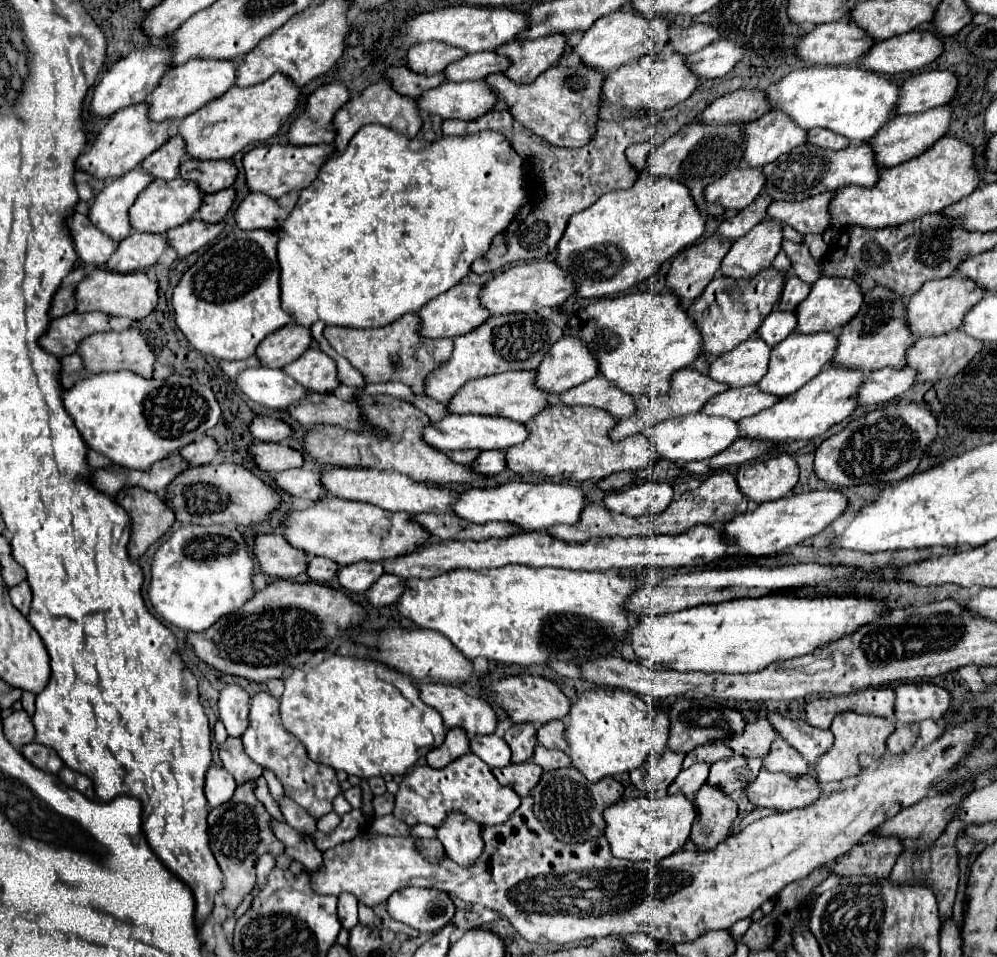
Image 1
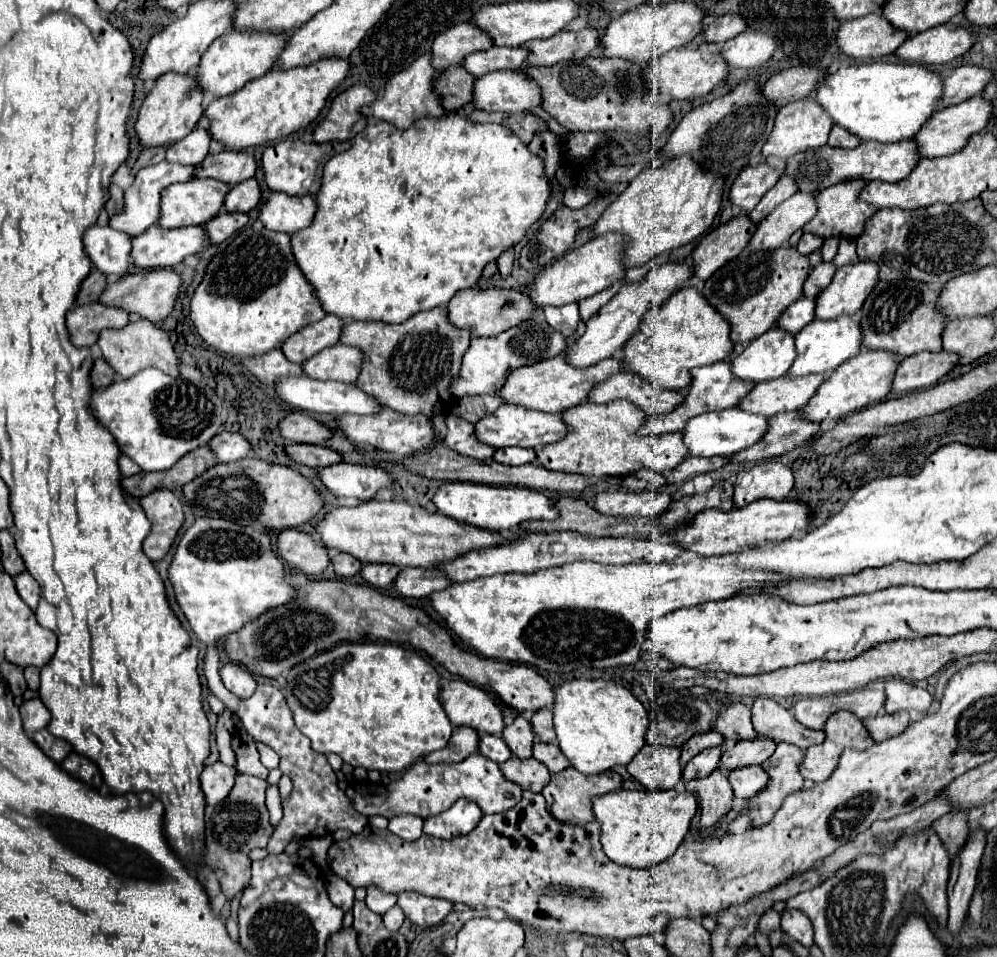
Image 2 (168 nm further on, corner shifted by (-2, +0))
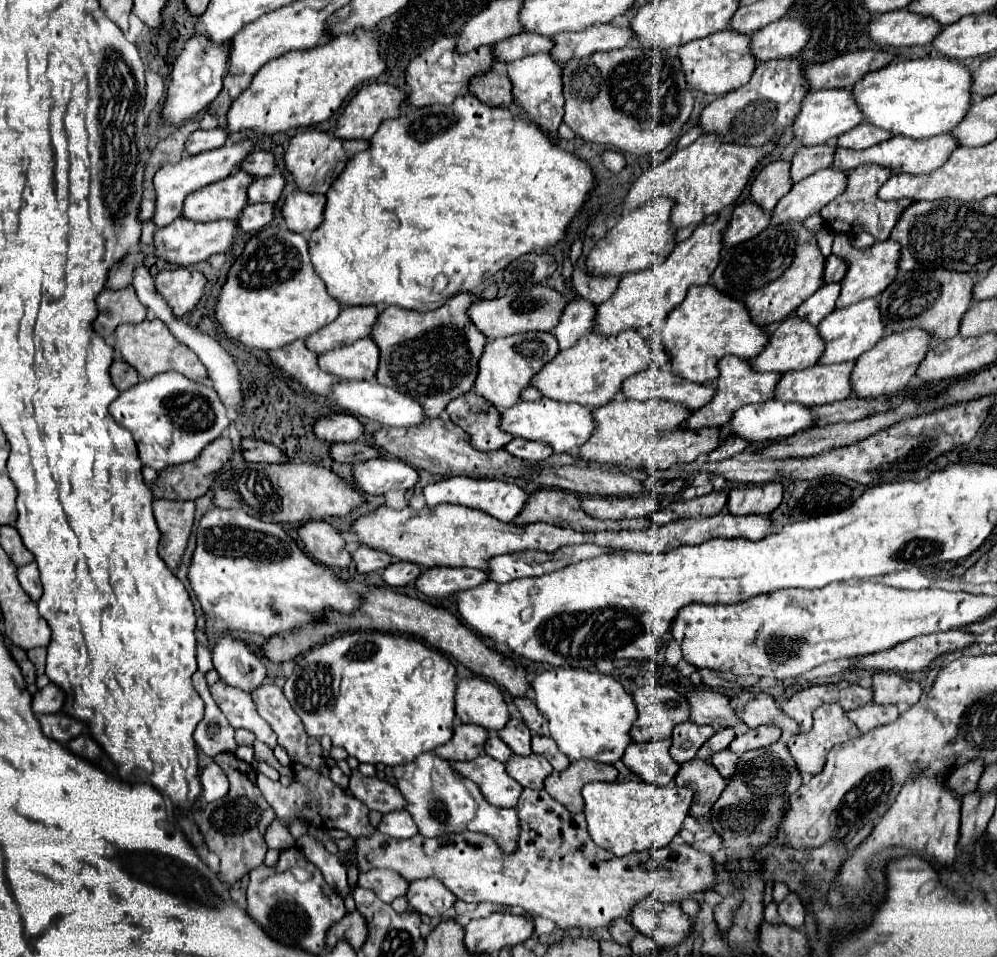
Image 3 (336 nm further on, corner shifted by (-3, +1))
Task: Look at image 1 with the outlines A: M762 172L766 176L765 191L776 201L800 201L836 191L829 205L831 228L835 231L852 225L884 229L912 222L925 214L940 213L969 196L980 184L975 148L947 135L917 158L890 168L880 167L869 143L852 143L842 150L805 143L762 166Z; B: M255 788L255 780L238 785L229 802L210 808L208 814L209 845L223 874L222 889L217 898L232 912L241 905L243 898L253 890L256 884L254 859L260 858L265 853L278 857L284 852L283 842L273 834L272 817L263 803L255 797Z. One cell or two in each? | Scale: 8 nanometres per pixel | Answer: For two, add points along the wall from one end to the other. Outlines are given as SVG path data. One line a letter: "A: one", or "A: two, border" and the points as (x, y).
A: two, border (880, 167), (877, 181), (871, 186), (851, 184), (844, 185), (836, 191)
B: one

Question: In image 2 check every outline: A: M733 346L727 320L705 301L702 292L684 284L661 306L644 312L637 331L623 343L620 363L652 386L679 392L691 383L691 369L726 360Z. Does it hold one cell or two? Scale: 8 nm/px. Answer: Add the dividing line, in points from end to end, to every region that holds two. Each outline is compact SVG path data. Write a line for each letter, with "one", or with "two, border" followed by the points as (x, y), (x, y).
A: one

